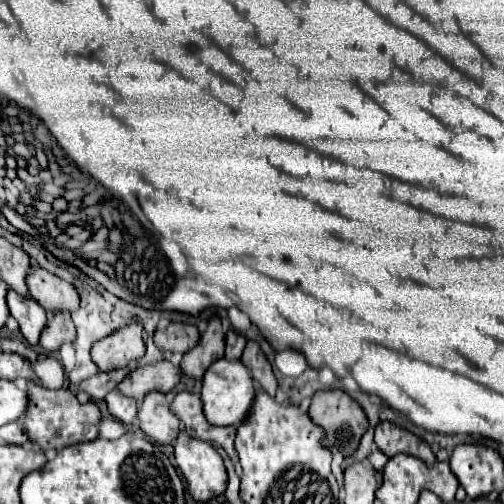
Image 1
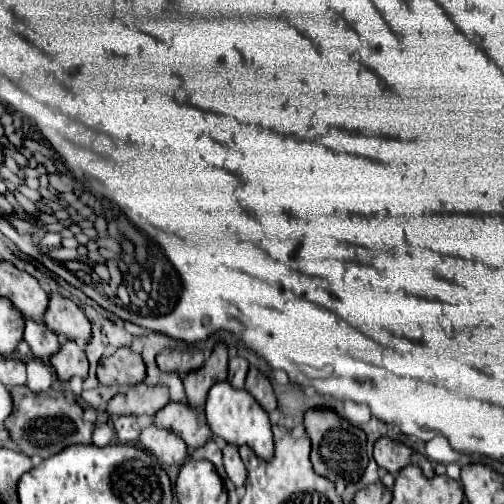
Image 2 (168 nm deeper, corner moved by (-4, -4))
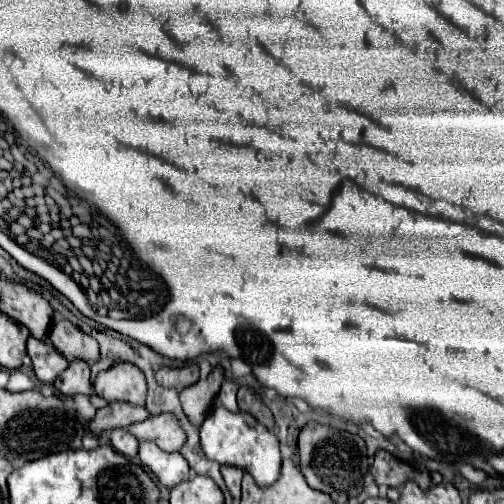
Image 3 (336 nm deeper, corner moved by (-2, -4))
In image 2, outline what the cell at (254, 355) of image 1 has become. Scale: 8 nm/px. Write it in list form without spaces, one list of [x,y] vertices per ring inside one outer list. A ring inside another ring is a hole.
[[[250,368],[248,378],[246,378],[246,390],[254,396],[254,400],[256,400],[266,412],[274,412],[274,410],[276,410],[274,390],[272,390],[268,378],[266,378],[258,368]]]

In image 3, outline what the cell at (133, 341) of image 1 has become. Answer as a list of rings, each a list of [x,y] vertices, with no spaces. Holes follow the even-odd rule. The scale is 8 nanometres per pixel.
[[[116,362],[104,372],[98,372],[94,390],[104,400],[124,400],[130,404],[144,404],[146,400],[146,378],[138,366],[130,362]]]

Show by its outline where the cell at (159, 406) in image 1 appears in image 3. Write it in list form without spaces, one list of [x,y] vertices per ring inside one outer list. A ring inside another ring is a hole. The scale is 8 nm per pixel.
[[[142,440],[138,448],[138,458],[142,460],[142,466],[158,476],[158,480],[168,488],[190,478],[190,468],[184,456],[180,452],[164,452],[156,446],[156,442]]]

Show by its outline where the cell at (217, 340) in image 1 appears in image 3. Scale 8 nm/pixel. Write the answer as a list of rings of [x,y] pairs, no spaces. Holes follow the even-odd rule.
[[[214,366],[212,372],[208,374],[208,378],[198,380],[192,386],[186,386],[180,392],[180,402],[184,408],[184,414],[188,416],[188,420],[196,426],[200,426],[204,422],[204,416],[208,414],[216,392],[220,390],[220,384],[224,380],[224,370],[222,366]]]

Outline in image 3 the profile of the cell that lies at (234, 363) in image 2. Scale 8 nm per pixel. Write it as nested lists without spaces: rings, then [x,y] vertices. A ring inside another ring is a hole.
[[[224,380],[220,392],[218,392],[218,402],[222,406],[226,406],[228,410],[236,412],[238,404],[236,404],[236,392],[238,392],[238,382],[236,380]]]

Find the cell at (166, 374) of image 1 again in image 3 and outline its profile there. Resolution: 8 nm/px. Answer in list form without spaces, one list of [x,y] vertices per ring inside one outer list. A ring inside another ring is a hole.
[[[110,402],[96,412],[94,420],[90,422],[90,430],[94,434],[100,434],[112,428],[126,428],[146,418],[148,418],[148,410],[144,406],[132,406],[128,402]]]

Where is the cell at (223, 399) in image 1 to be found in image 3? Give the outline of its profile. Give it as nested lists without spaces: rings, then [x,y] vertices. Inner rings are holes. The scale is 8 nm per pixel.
[[[216,402],[200,426],[200,444],[208,458],[216,460],[218,464],[232,464],[248,470],[262,486],[274,484],[276,476],[280,474],[282,456],[278,448],[278,438],[268,432],[260,422],[256,422],[256,418],[252,418],[252,414],[248,412],[230,412]]]

